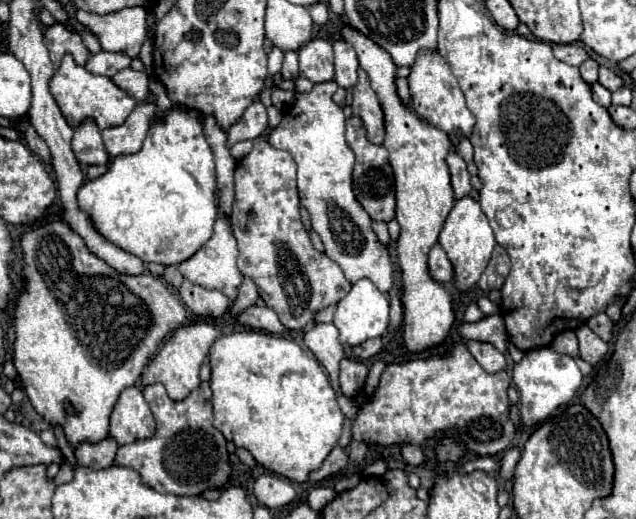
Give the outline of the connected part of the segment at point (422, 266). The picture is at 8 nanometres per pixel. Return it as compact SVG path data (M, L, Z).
M352 28L342 30L346 42L350 42L358 54L360 68L368 74L374 92L380 98L386 116L386 140L384 148L390 152L390 164L394 168L396 180L396 220L400 224L400 240L396 240L396 254L402 278L402 308L404 308L404 324L402 324L402 340L404 348L410 354L424 352L444 344L448 338L456 314L452 306L452 294L428 276L428 248L438 242L440 230L448 212L454 206L454 192L450 186L450 174L446 166L446 154L450 150L448 134L420 120L410 108L406 108L394 86L396 66L386 50L374 44L370 38L362 36Z

